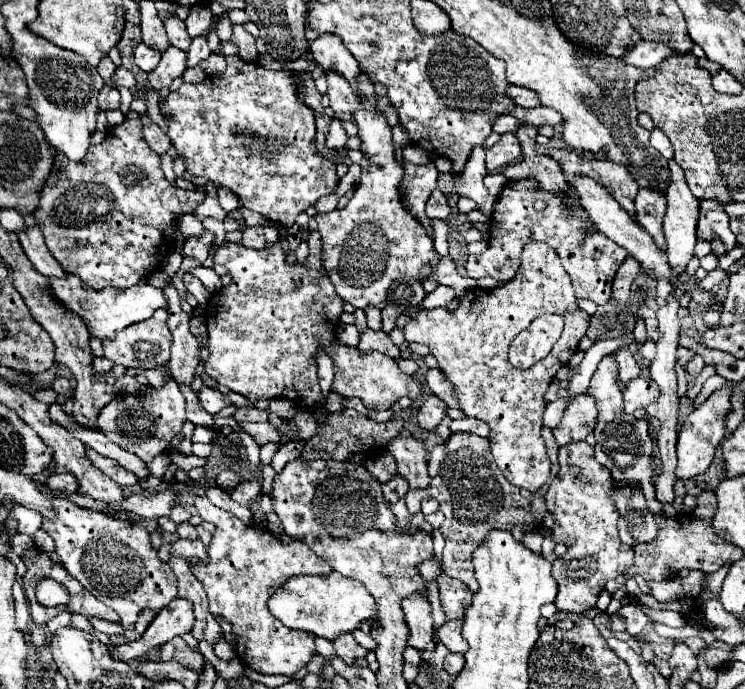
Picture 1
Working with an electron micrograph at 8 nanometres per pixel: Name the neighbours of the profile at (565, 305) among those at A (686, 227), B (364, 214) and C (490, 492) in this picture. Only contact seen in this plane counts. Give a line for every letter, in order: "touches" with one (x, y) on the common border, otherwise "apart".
A: apart
B: touches (466, 294)
C: touches (503, 473)

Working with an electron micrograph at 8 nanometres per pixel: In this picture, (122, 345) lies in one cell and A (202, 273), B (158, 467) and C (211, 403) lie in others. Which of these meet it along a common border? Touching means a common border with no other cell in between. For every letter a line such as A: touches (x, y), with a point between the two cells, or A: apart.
A: apart
B: apart
C: apart

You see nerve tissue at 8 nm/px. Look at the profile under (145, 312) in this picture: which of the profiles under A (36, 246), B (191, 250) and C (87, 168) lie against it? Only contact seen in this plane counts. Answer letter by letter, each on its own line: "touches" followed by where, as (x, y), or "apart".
A: touches (58, 277)
B: apart
C: touches (102, 288)

